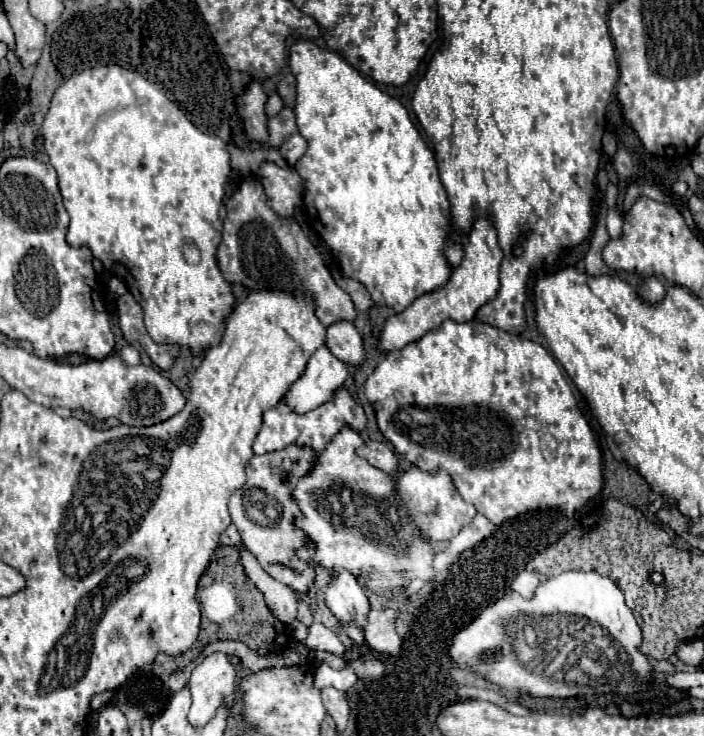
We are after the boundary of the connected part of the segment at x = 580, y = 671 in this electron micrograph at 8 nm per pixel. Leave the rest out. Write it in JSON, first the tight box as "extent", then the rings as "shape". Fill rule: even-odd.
{"extent":[447,570,653,698],"shape":[[[569,570],[555,578],[545,578],[537,586],[533,598],[523,598],[515,590],[507,590],[497,602],[481,608],[469,624],[449,636],[447,652],[461,670],[479,674],[499,688],[535,698],[585,698],[607,692],[633,696],[637,692],[647,692],[653,684],[653,666],[647,654],[641,652],[641,642],[643,632],[625,604],[625,594],[619,586],[593,570]],[[491,650],[497,654],[489,656],[487,652]]]}

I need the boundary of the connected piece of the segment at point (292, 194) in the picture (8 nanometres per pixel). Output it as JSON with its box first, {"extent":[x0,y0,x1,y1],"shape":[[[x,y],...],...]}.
{"extent":[257,162,303,218],"shape":[[[263,162],[259,166],[257,176],[263,184],[263,190],[267,194],[267,204],[271,206],[271,210],[275,210],[275,214],[279,214],[279,218],[293,218],[295,208],[303,200],[303,180],[301,180],[301,176],[293,168],[279,168],[273,162]]]}

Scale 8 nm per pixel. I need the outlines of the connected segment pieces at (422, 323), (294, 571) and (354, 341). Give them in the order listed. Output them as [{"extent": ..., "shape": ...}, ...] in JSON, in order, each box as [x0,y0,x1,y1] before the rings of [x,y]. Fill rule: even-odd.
[{"extent":[379,214,505,352],"shape":[[[485,214],[477,216],[467,238],[465,258],[453,270],[449,282],[443,288],[417,298],[405,312],[389,318],[379,336],[379,350],[391,352],[407,346],[409,342],[417,342],[419,338],[423,338],[423,334],[427,334],[427,330],[435,330],[435,326],[441,326],[445,320],[455,320],[455,322],[473,320],[477,310],[487,302],[491,302],[499,292],[499,266],[503,256],[505,254],[497,242],[497,230],[491,218]]]},{"extent":[229,444,315,590],"shape":[[[295,444],[279,452],[253,456],[245,468],[245,486],[237,490],[229,500],[231,520],[237,526],[247,550],[259,560],[259,564],[271,578],[283,582],[293,590],[309,590],[315,578],[315,568],[307,562],[301,562],[293,554],[293,550],[299,548],[303,542],[303,532],[295,530],[293,526],[293,518],[301,512],[291,498],[291,490],[297,478],[305,476],[311,470],[313,460],[315,452],[311,448],[301,448]]]},{"extent":[327,322,367,366],"shape":[[[337,322],[327,328],[327,342],[333,356],[343,360],[351,366],[361,366],[367,358],[363,338],[359,336],[357,328],[349,322]]]}]

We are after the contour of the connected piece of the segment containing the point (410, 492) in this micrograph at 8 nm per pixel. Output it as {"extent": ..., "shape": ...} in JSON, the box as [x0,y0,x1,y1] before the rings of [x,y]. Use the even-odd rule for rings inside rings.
{"extent":[395,468,475,542],"shape":[[[411,468],[397,476],[395,486],[405,502],[405,508],[401,508],[401,516],[409,514],[421,530],[421,536],[429,538],[431,542],[451,540],[461,532],[463,526],[467,526],[475,518],[475,506],[471,506],[459,496],[449,474],[443,470],[435,470],[435,474],[429,474],[419,468]]]}

